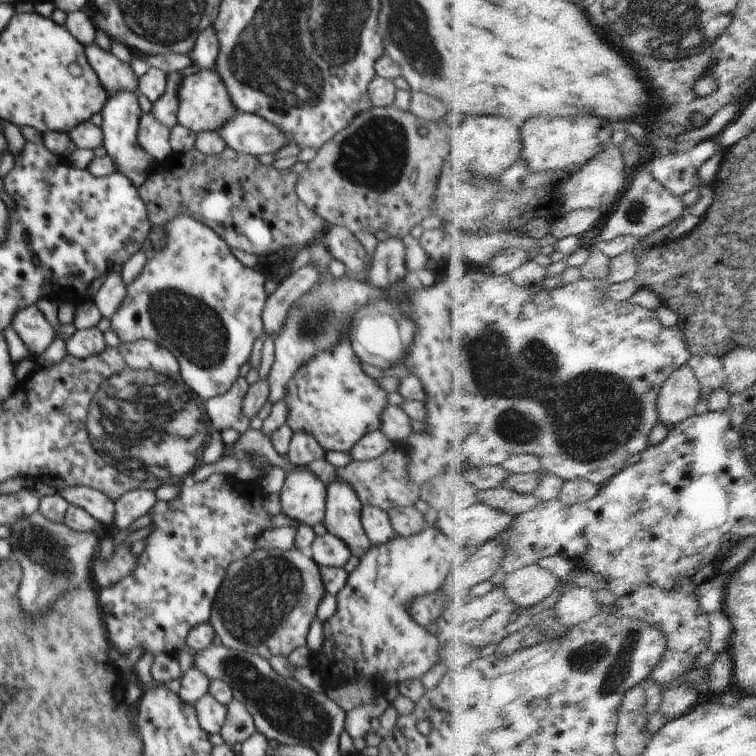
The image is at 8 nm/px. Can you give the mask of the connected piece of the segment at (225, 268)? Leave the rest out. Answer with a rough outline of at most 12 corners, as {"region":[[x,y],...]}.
{"region":[[191,216],[111,318],[204,400],[256,339],[266,278]]}

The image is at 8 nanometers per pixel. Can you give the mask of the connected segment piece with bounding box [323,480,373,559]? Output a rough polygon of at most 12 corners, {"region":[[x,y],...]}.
{"region":[[348,482],[326,489],[328,533],[361,559],[372,548]]}

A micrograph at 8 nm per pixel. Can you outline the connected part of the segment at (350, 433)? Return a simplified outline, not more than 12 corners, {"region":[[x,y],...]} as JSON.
{"region":[[348,333],[288,382],[287,425],[326,454],[379,429],[388,392]]}

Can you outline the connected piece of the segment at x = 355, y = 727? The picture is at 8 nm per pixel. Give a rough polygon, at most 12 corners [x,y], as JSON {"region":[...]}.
{"region":[[376,695],[370,704],[345,713],[344,729],[358,753],[366,748],[372,718],[389,703]]}

